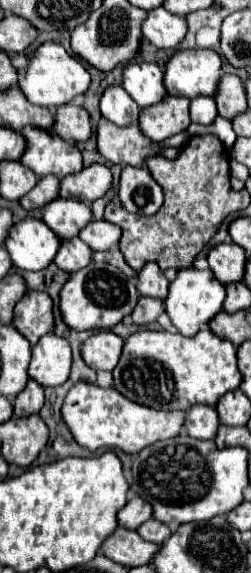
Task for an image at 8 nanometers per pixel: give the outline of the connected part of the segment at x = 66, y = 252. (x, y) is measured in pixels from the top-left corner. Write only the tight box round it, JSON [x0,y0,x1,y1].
[55,237,93,273]

